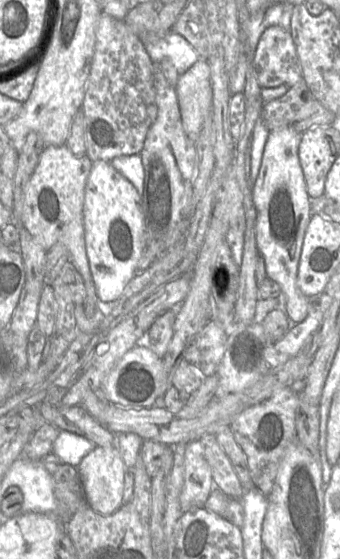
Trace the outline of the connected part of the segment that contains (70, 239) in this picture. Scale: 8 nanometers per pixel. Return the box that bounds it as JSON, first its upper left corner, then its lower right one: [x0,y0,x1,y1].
[21,145,93,282]

